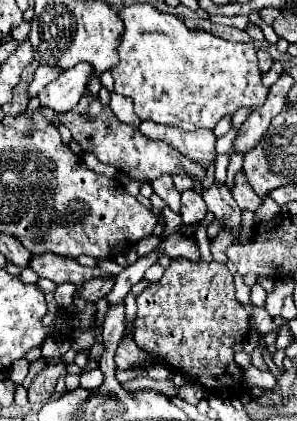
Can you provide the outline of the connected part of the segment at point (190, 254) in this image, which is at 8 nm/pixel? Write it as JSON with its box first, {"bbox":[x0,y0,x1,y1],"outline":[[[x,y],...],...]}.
{"bbox":[159,235,201,261],"outline":[[[169,235],[161,245],[159,249],[165,249],[173,259],[177,257],[185,257],[185,259],[191,259],[191,261],[199,261],[201,259],[201,253],[199,253],[199,247],[197,247],[197,241],[193,235]]]}

